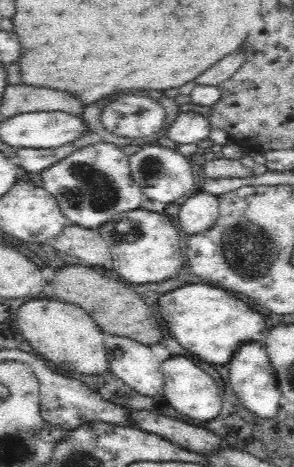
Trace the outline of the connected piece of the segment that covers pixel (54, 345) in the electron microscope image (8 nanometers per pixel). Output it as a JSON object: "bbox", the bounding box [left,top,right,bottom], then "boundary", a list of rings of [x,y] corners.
{"bbox":[16,298,108,374],"boundary":[[[37,298],[21,301],[16,316],[16,328],[21,340],[27,340],[33,352],[44,358],[53,368],[60,366],[63,370],[81,374],[103,374],[108,370],[107,357],[103,344],[103,333],[81,307],[63,302],[49,302],[49,298]]]}

